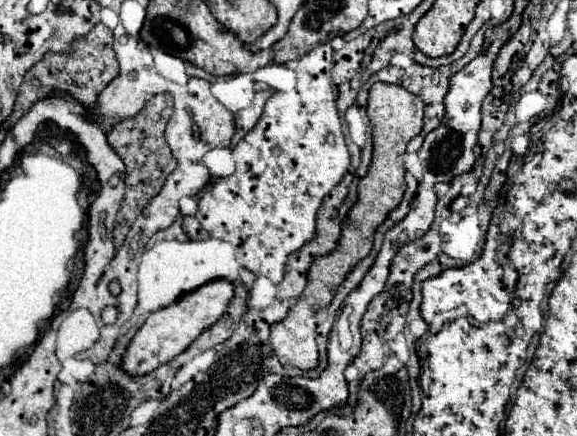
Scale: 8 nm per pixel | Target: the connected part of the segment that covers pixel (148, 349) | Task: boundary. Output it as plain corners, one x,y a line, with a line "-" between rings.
214,280
190,294
182,296
182,300
178,300
158,312
152,312
148,316
148,320
144,322
144,326
132,338
128,350
122,358
122,370
132,376
142,376
142,374
148,374
148,372
156,370
158,366
170,362
172,358
182,354
204,330
208,330
222,318
222,314
226,312
232,298
234,298
234,284
230,280

